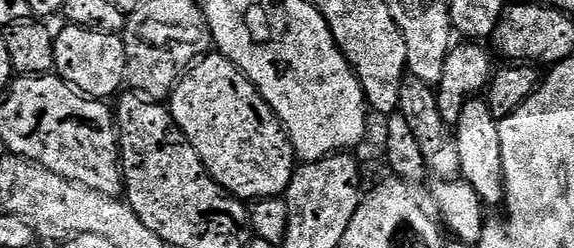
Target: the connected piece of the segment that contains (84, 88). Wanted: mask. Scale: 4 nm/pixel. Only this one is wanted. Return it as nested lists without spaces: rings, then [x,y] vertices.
[[[66,25],[64,29],[59,32],[57,30],[53,40],[53,70],[57,77],[87,98],[109,100],[109,97],[112,99],[120,95],[126,85],[125,70],[129,66],[124,37],[121,34],[91,32],[87,28],[71,25]]]

